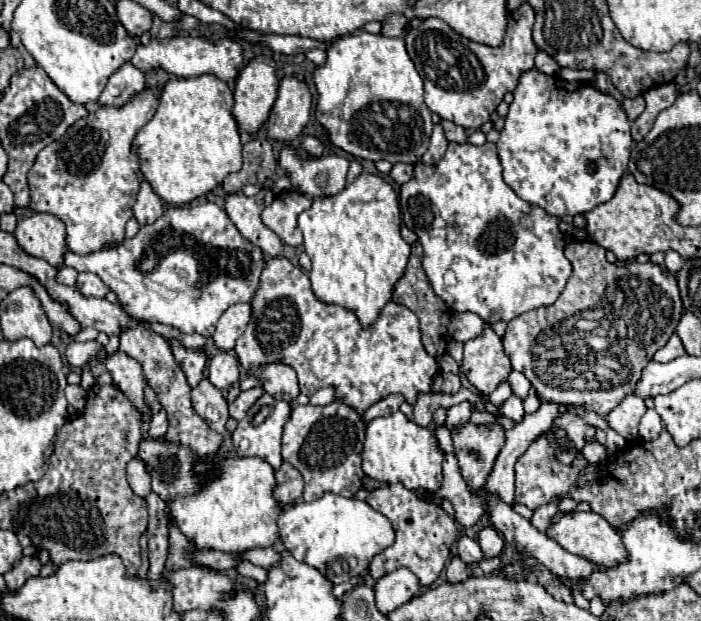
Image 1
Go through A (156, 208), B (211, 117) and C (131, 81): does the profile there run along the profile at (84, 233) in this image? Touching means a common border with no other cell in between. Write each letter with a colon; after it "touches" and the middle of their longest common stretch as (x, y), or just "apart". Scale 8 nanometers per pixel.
A: touches (135, 197)
B: touches (137, 134)
C: touches (125, 104)

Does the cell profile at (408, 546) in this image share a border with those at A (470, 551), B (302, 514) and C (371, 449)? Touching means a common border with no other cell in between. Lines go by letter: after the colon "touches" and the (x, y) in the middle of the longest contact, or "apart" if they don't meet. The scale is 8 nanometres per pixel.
A: touches (456, 541)
B: touches (392, 528)
C: touches (402, 484)

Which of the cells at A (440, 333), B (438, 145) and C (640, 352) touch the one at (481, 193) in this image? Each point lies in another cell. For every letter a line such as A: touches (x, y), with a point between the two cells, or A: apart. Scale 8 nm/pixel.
A: touches (428, 279)
B: touches (439, 160)
C: touches (560, 291)

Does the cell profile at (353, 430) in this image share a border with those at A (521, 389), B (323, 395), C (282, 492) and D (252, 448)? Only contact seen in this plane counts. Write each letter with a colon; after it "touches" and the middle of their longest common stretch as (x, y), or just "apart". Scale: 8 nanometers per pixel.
A: apart
B: touches (323, 404)
C: touches (299, 473)
D: touches (282, 434)

